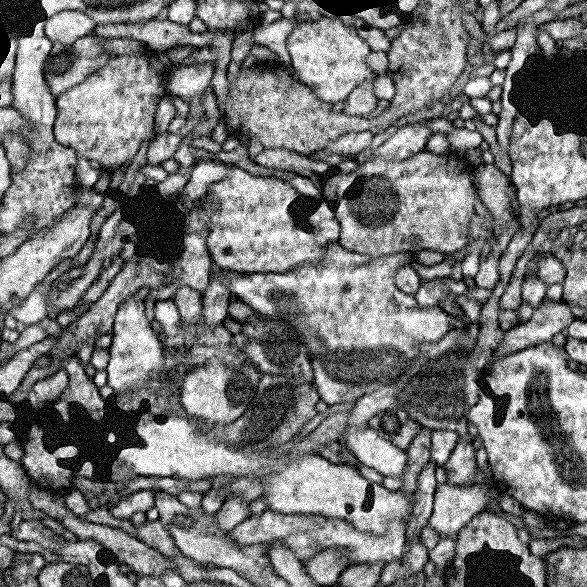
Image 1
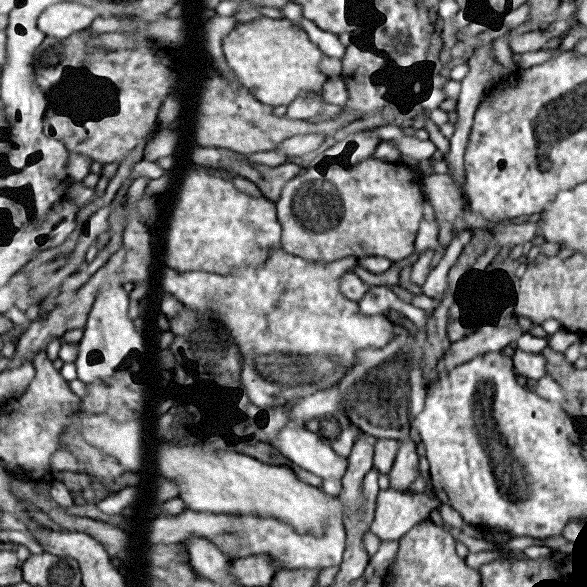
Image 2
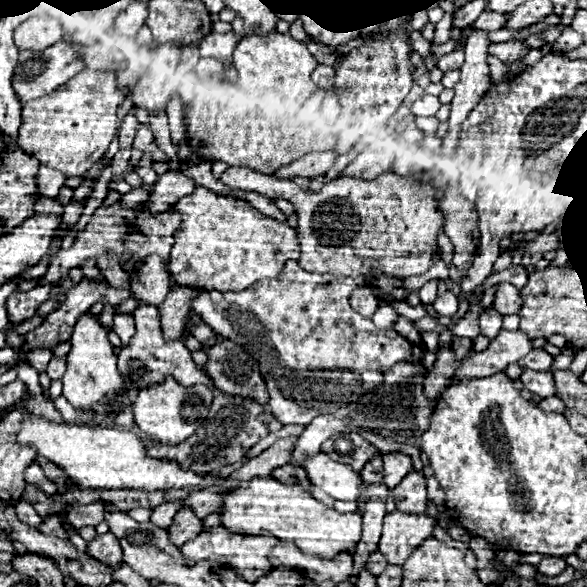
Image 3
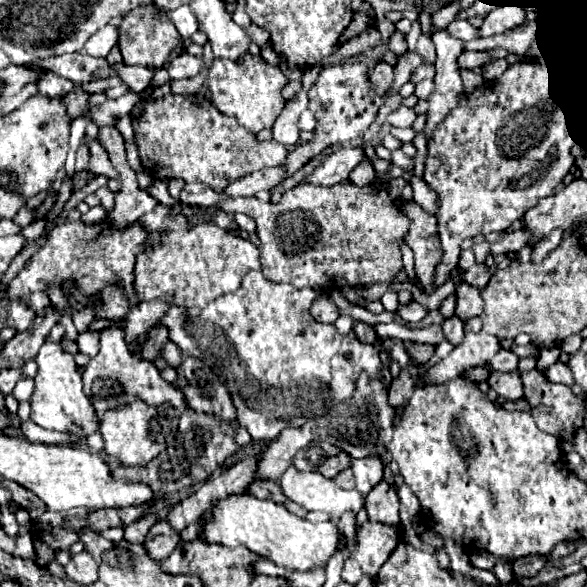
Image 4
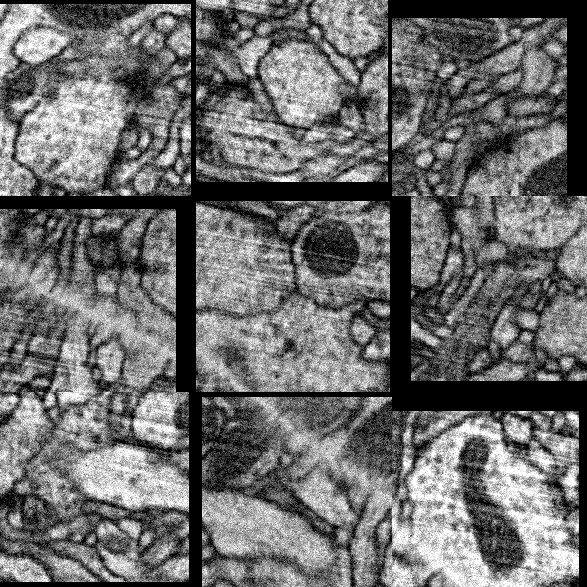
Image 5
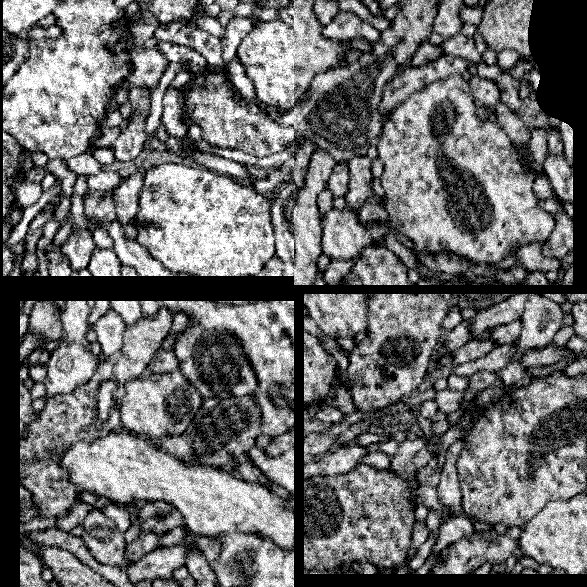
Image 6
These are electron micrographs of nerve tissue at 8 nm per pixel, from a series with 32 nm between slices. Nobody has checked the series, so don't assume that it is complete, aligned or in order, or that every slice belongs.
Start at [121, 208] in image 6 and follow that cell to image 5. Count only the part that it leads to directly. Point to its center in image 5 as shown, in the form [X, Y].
[129, 239]

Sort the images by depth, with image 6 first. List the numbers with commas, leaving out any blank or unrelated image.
6, 5, 2, 1, 3, 4

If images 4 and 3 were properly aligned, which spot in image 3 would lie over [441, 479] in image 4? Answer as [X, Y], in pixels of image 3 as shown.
[470, 475]

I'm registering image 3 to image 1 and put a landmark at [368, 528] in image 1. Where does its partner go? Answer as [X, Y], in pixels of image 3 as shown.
[316, 549]

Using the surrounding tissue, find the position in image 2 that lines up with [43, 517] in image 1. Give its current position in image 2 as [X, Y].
[26, 508]

